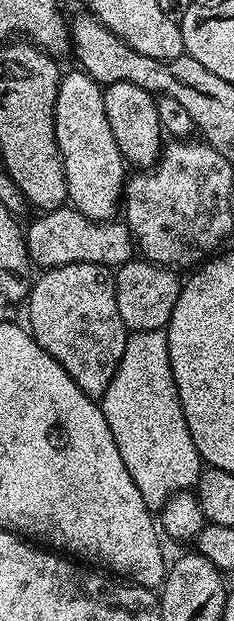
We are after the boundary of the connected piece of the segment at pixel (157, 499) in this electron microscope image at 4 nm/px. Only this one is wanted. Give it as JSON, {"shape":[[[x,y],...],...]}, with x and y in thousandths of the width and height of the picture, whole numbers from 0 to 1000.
{"shape":[[[709,531],[547,538],[517,588],[500,588],[466,626],[432,638],[432,654],[466,691],[483,691],[483,710],[500,710],[517,742],[534,742],[551,768],[603,787],[603,800],[620,800],[632,816],[688,820],[761,791],[829,786],[876,747],[842,729],[842,717],[825,717],[782,670],[722,581]]]}

